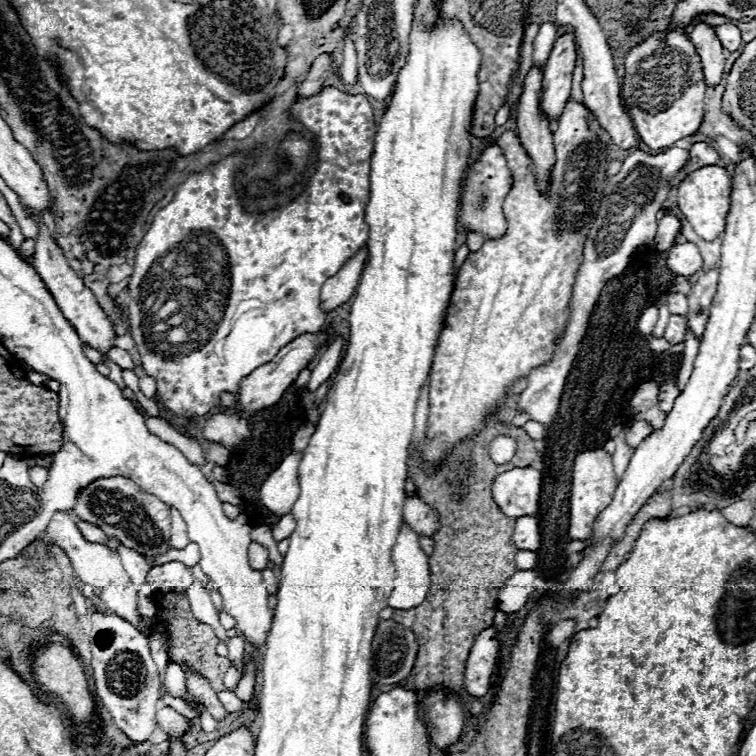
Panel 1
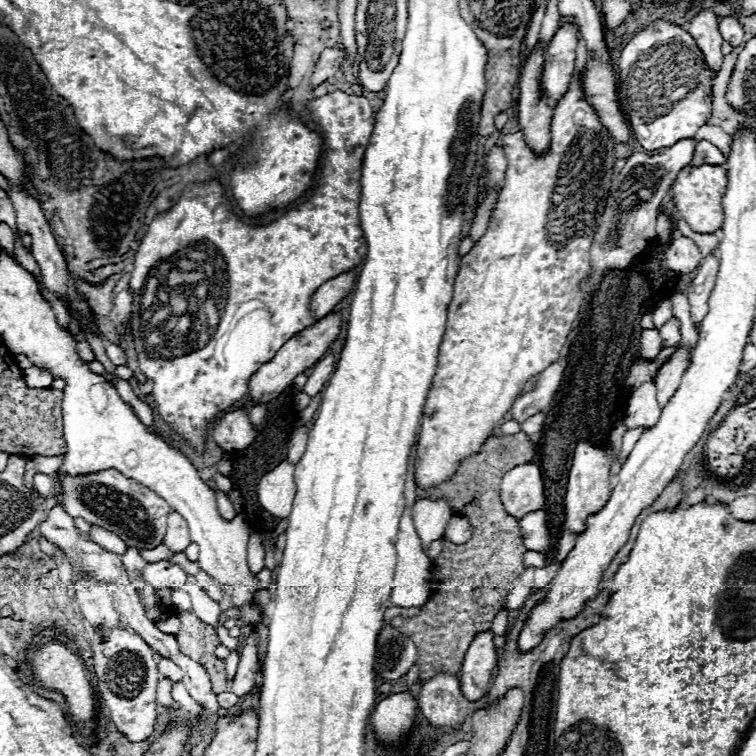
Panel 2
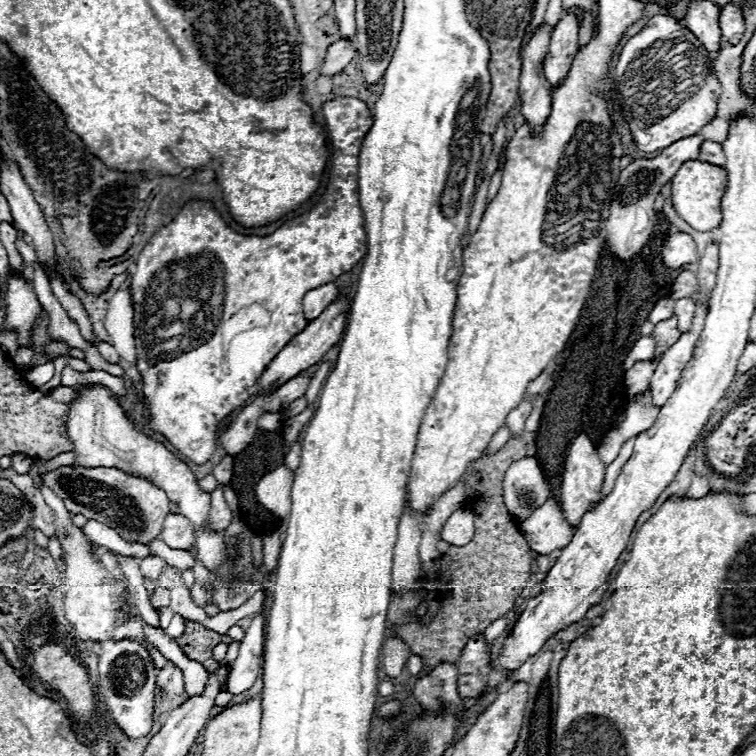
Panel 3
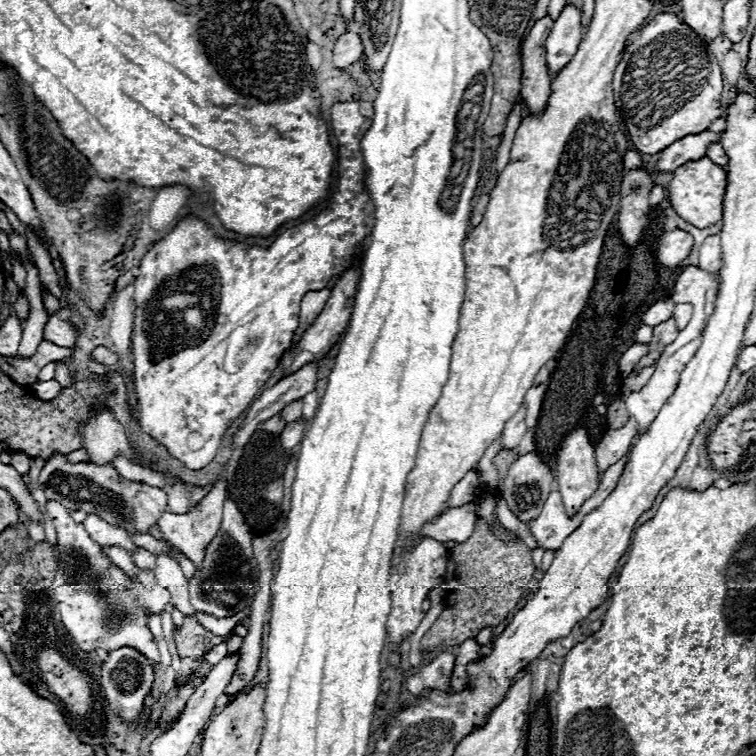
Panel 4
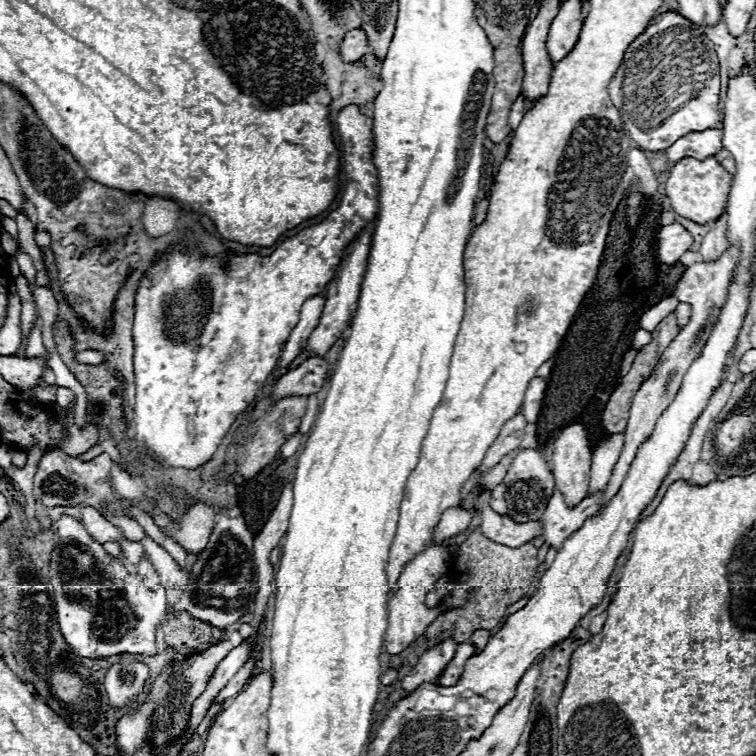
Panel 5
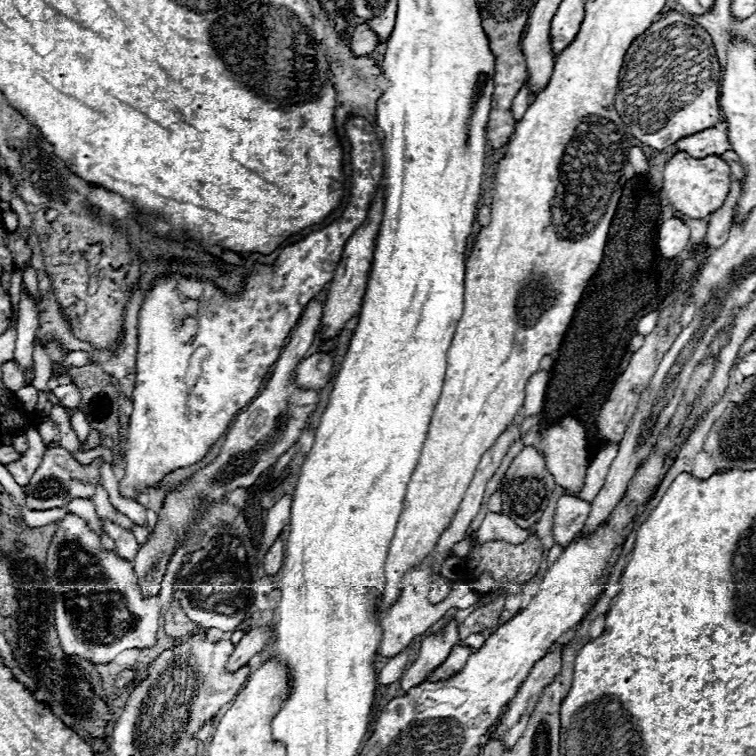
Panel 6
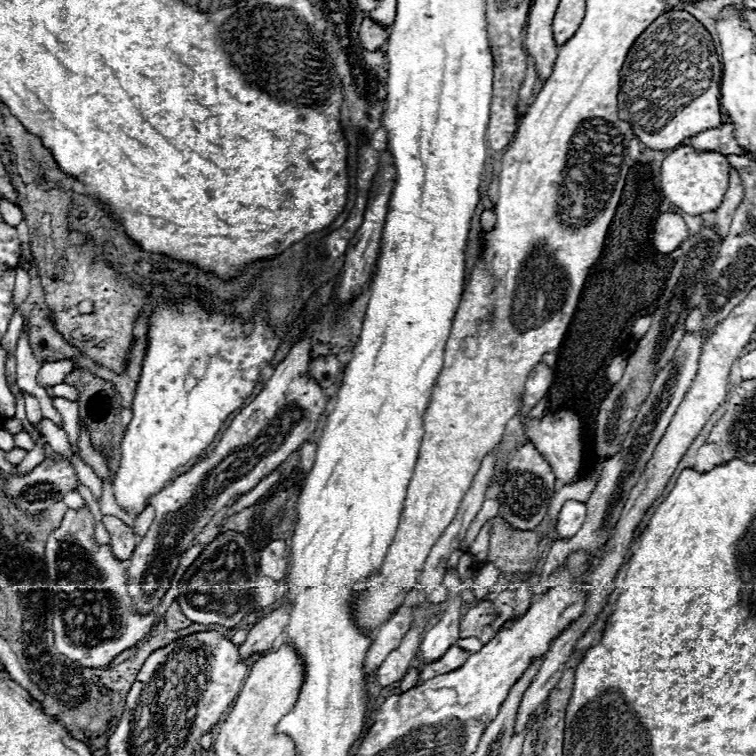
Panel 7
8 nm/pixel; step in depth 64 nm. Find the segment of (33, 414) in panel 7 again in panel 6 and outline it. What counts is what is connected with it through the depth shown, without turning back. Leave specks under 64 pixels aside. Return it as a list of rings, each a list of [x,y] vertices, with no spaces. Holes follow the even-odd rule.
[[[26,386],[26,388],[20,388],[16,392],[16,396],[20,398],[20,402],[24,404],[24,408],[28,412],[34,412],[36,410],[36,402],[38,402],[38,390],[34,386]]]

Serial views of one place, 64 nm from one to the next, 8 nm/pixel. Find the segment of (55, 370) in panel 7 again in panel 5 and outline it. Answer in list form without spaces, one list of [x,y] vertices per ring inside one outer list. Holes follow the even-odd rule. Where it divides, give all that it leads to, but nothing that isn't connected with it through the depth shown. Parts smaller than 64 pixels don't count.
[[[98,350],[78,352],[78,354],[76,354],[76,358],[78,358],[80,362],[84,362],[84,364],[94,364],[94,366],[98,366],[98,364],[104,364],[104,362],[106,362],[106,354],[104,354],[104,352],[98,352]]]

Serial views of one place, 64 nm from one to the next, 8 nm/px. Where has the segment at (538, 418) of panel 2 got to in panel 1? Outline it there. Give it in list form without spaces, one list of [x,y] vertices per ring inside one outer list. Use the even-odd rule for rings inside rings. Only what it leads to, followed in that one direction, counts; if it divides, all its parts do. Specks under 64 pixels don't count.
[[[528,420],[528,422],[524,424],[524,430],[528,432],[528,436],[530,436],[532,440],[542,440],[542,438],[546,436],[544,426],[542,426],[542,424],[538,424],[538,422],[532,422],[532,420]]]

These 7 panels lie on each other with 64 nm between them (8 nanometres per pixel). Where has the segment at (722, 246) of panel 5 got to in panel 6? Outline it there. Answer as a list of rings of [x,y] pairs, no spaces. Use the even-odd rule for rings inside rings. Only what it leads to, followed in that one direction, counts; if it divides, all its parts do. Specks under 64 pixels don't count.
[[[732,182],[724,206],[718,212],[714,212],[708,220],[708,232],[704,238],[708,248],[720,248],[726,244],[726,238],[732,226],[732,208],[738,198],[740,198],[740,182]]]

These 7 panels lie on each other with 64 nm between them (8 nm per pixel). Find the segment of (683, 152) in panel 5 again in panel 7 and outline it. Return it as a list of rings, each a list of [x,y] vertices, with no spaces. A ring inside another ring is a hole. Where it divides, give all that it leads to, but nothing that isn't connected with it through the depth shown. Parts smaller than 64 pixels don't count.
[[[722,124],[718,128],[704,130],[696,136],[690,136],[680,142],[680,146],[694,146],[696,150],[718,150],[720,154],[742,154],[736,138],[732,136],[732,124]]]

